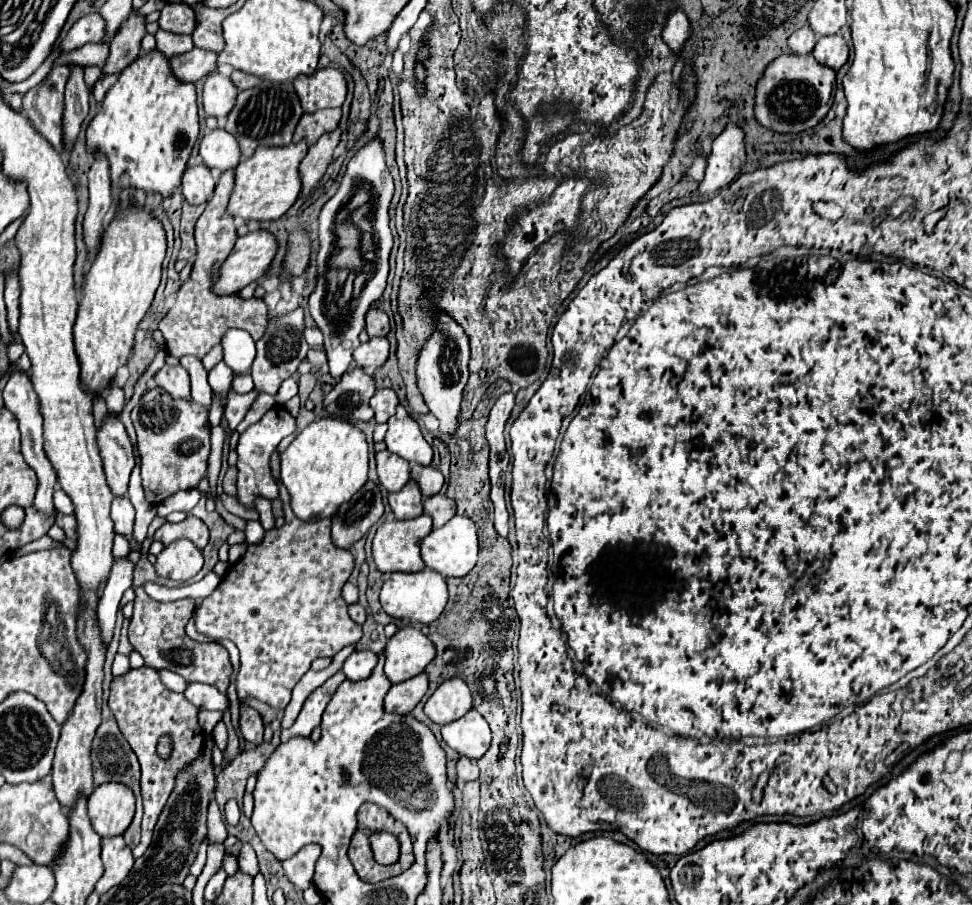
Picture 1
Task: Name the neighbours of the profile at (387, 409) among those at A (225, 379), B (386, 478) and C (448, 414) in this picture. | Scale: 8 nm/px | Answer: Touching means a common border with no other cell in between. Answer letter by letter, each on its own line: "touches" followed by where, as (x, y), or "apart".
A: apart
B: apart
C: apart

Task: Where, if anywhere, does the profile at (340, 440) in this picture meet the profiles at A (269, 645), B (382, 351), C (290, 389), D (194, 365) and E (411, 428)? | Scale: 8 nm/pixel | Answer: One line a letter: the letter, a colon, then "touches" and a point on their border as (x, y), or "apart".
A: touches (294, 512)
B: apart
C: apart
D: apart
E: apart

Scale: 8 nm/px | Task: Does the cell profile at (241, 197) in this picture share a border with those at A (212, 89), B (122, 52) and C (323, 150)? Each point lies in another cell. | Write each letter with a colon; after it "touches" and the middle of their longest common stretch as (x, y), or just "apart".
A: apart
B: apart
C: touches (298, 171)

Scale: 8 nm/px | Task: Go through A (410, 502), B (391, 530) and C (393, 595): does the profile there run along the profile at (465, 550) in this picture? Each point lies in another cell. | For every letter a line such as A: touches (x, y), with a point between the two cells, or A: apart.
A: apart
B: touches (419, 548)
C: touches (435, 571)

